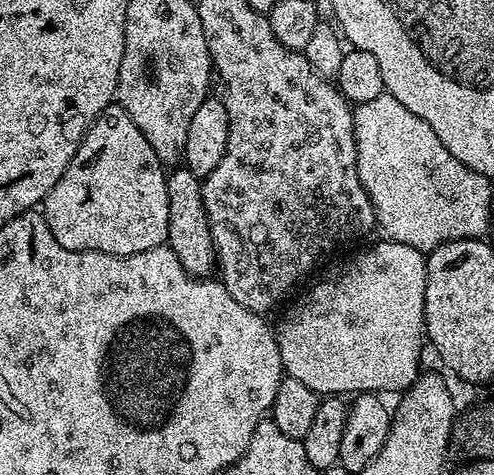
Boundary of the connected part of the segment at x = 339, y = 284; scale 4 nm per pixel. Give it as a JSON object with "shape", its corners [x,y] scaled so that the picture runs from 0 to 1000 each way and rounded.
{"shape":[[[777,503],[765,505],[765,516],[755,516],[749,524],[739,524],[723,543],[717,545],[715,558],[706,558],[700,566],[690,566],[684,575],[674,575],[668,583],[658,583],[652,592],[642,592],[585,653],[577,659],[577,669],[571,672],[563,684],[557,684],[557,699],[561,703],[561,728],[565,731],[565,747],[569,749],[569,775],[583,792],[605,798],[605,806],[617,808],[619,815],[630,815],[630,823],[638,823],[644,832],[721,832],[725,827],[761,827],[765,832],[781,832],[779,827],[810,829],[820,823],[828,813],[844,800],[852,768],[852,718],[856,726],[856,712],[862,707],[860,697],[860,543],[862,535],[850,533],[840,520],[824,520],[816,512],[800,512],[798,507],[781,507]]]}

